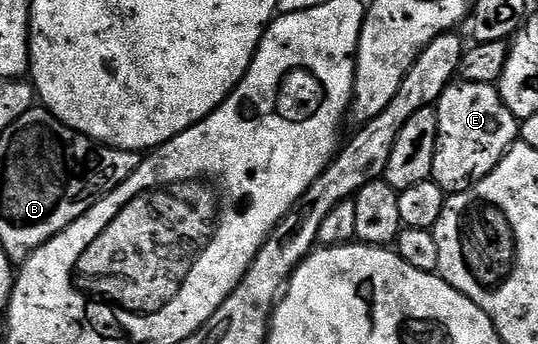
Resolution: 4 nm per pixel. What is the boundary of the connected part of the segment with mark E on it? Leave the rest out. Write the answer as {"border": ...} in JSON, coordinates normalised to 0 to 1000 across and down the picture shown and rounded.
{"border":[[[840,238],[820,270],[807,317],[816,395],[801,520],[827,561],[861,555],[900,520],[965,404],[967,349],[937,305],[926,250],[911,241]]]}

